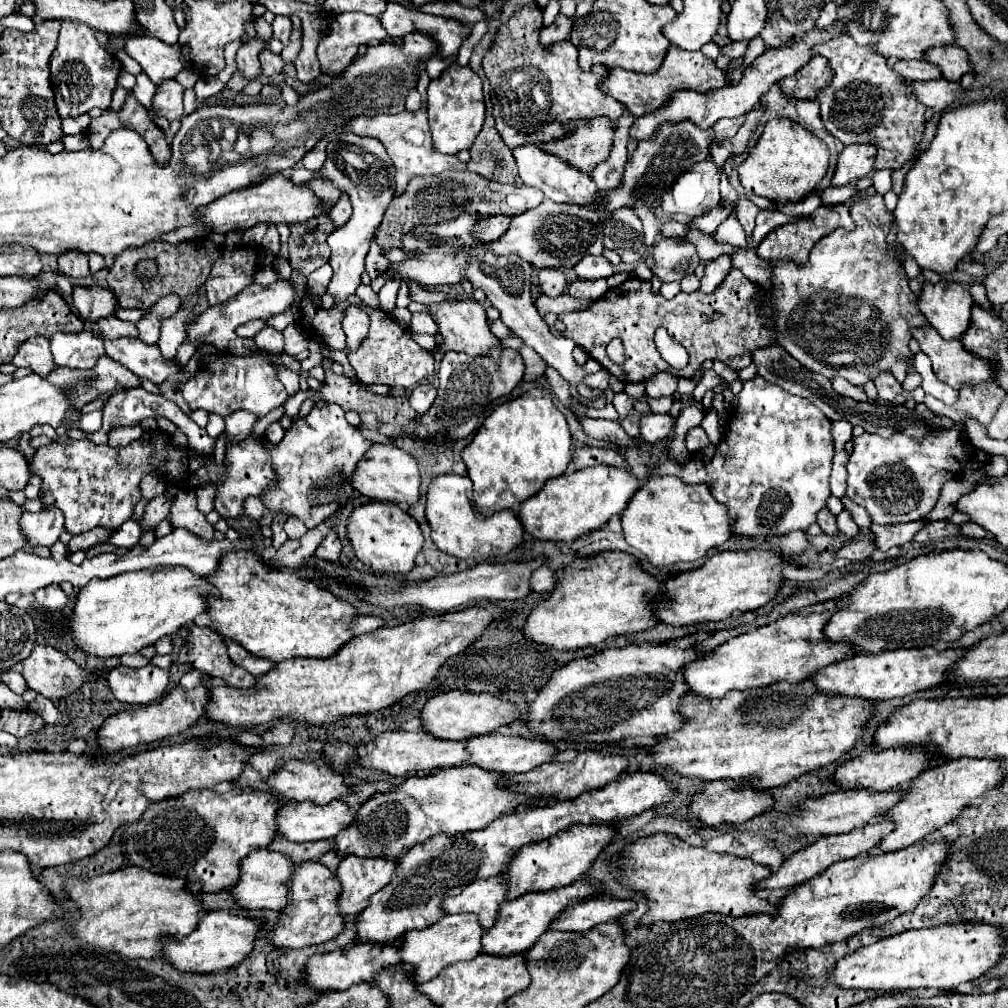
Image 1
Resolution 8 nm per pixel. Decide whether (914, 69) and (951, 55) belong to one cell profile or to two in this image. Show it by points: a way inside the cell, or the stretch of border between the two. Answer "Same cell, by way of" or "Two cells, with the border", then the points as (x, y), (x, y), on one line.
Two cells, with the border (924, 59), (928, 63), (933, 63), (934, 65), (936, 65), (936, 67), (939, 67), (940, 73), (942, 73), (943, 78)

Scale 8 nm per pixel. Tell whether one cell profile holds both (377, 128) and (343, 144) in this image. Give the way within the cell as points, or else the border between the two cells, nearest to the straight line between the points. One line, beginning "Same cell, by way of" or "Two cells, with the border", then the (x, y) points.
Two cells, with the border (334, 133), (339, 135), (349, 131), (359, 136), (376, 138), (381, 142), (387, 154), (391, 157), (394, 166), (394, 197)

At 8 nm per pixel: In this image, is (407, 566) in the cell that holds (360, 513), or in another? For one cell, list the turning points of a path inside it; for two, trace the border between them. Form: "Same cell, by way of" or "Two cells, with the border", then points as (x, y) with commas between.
Same cell, by way of (383, 539)

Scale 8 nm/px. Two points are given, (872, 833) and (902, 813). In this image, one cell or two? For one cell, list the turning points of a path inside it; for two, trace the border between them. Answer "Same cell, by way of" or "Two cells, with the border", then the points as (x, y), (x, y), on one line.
Two cells, with the border (876, 850), (876, 847), (880, 844), (880, 841), (887, 834), (889, 834), (889, 832), (892, 832), (894, 828), (894, 824), (890, 820), (886, 819)

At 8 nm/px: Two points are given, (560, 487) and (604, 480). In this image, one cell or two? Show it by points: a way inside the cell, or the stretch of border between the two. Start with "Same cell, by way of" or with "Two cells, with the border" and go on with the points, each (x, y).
Same cell, by way of (581, 479)

